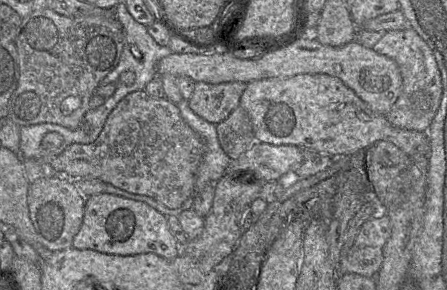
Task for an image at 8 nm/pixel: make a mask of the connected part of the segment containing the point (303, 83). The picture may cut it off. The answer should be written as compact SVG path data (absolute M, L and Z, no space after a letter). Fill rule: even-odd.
M298 74L247 83L240 107L248 114L255 141L294 145L331 157L349 157L364 152L378 141L389 141L408 156L429 153L428 132L397 128L386 116L373 112L340 79L328 74Z

